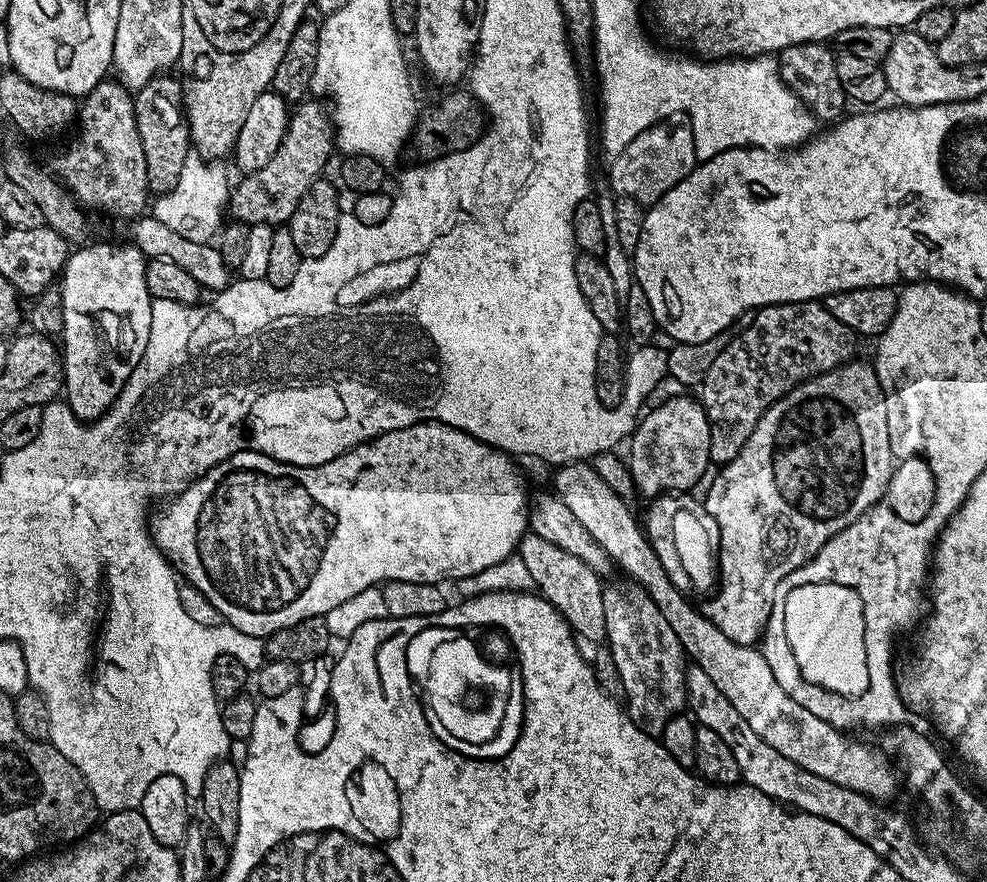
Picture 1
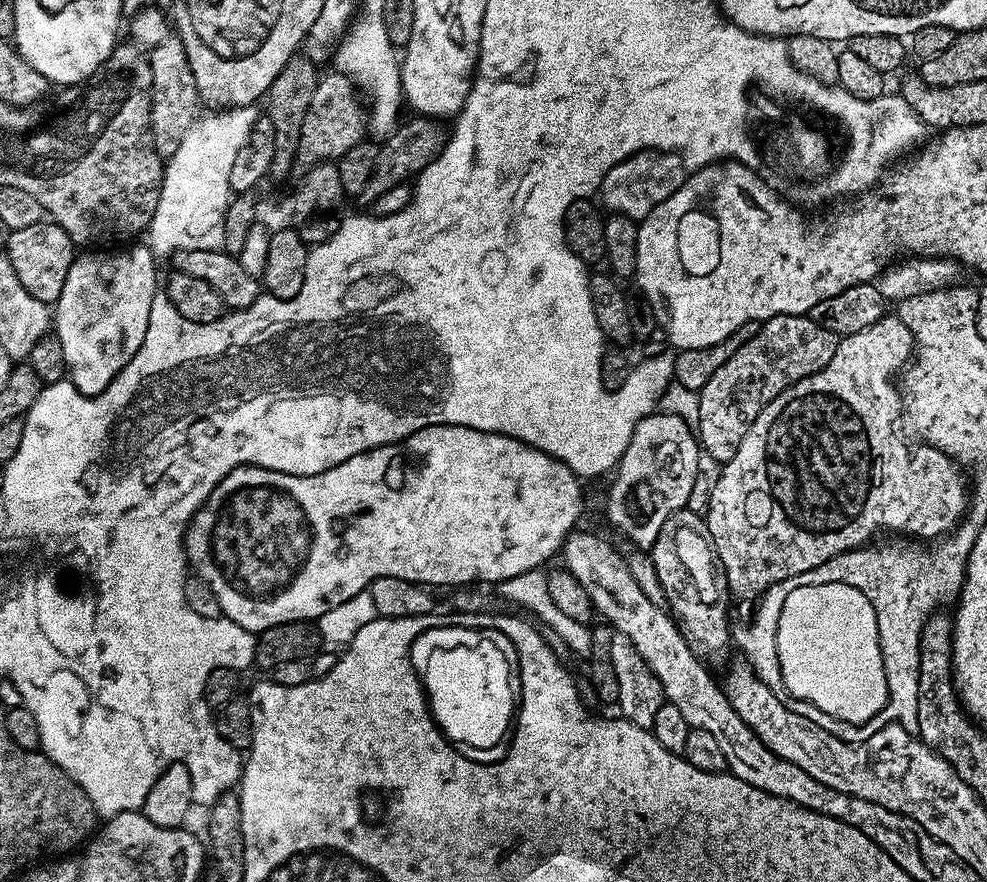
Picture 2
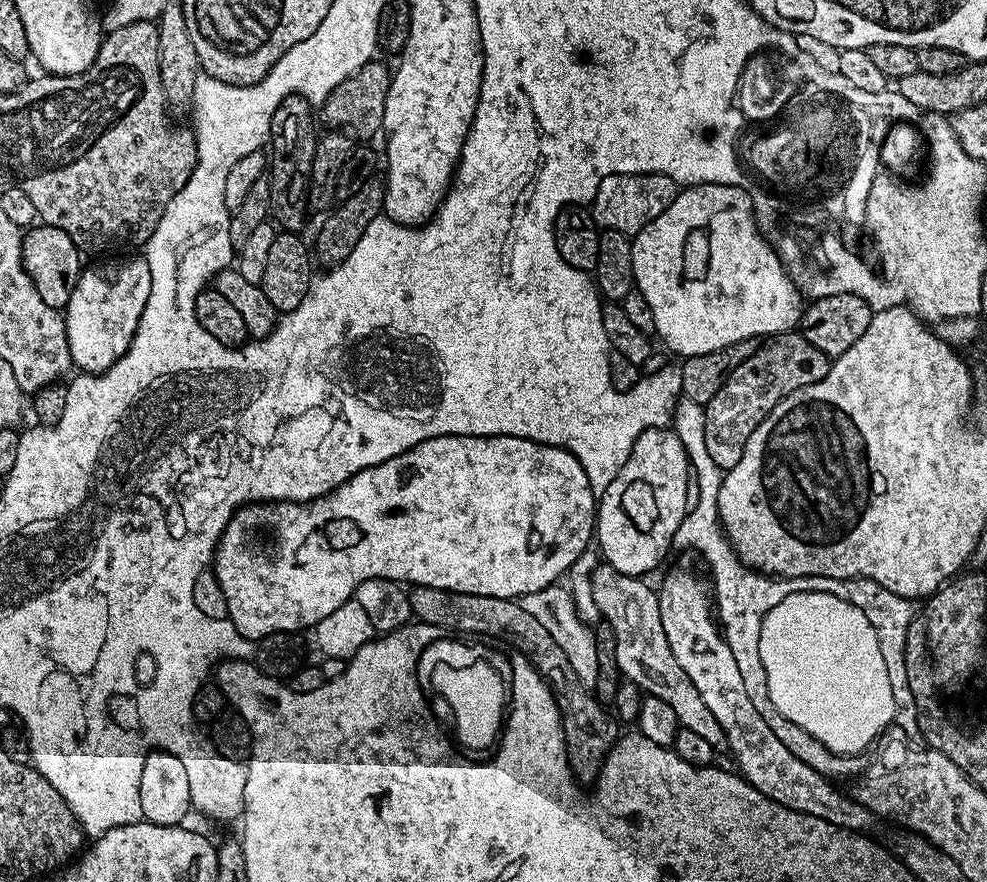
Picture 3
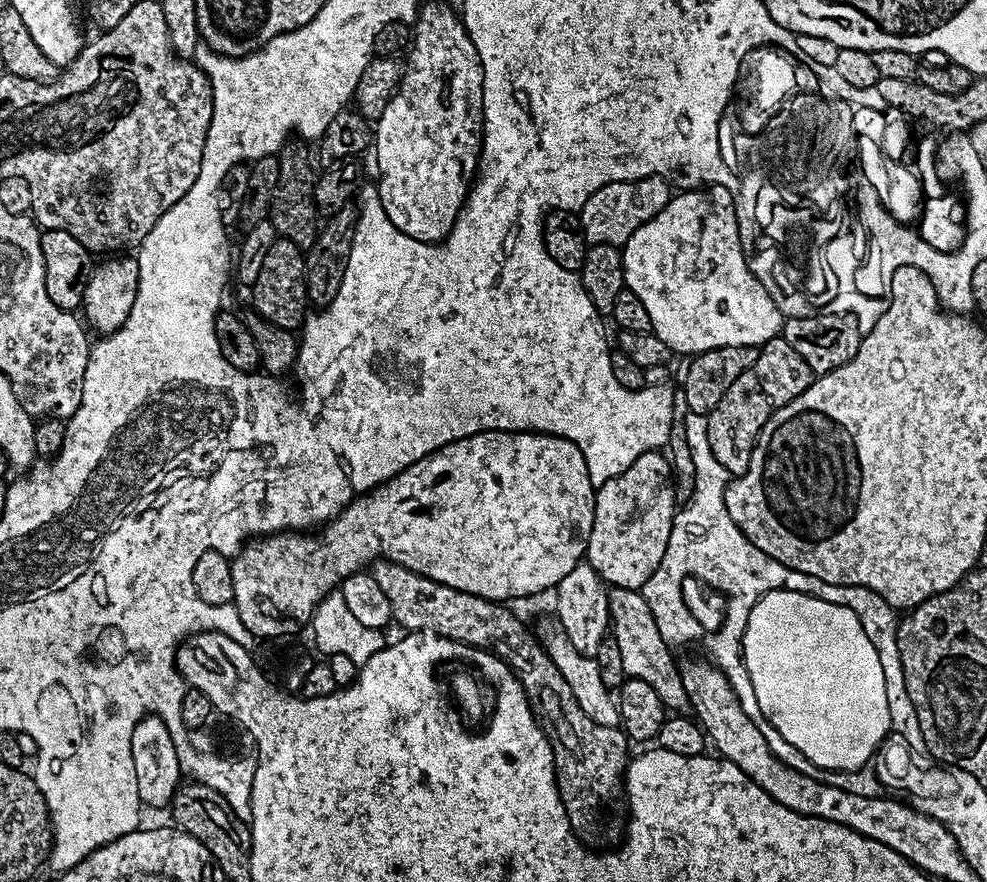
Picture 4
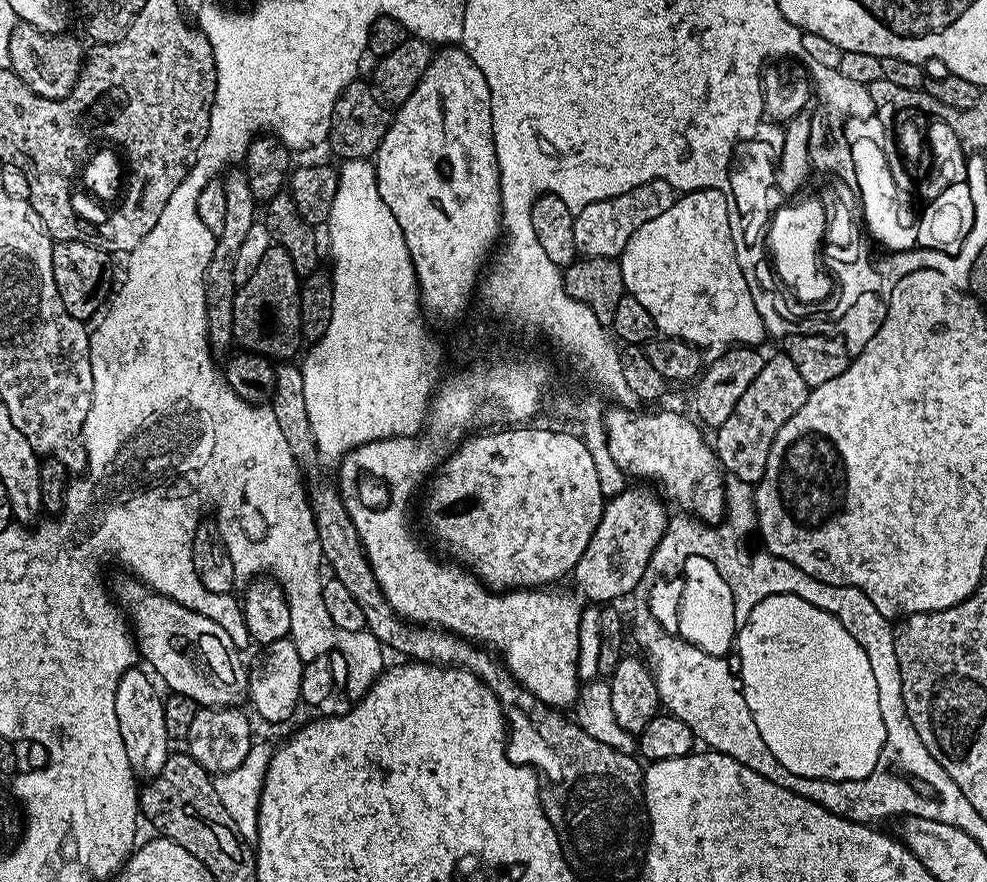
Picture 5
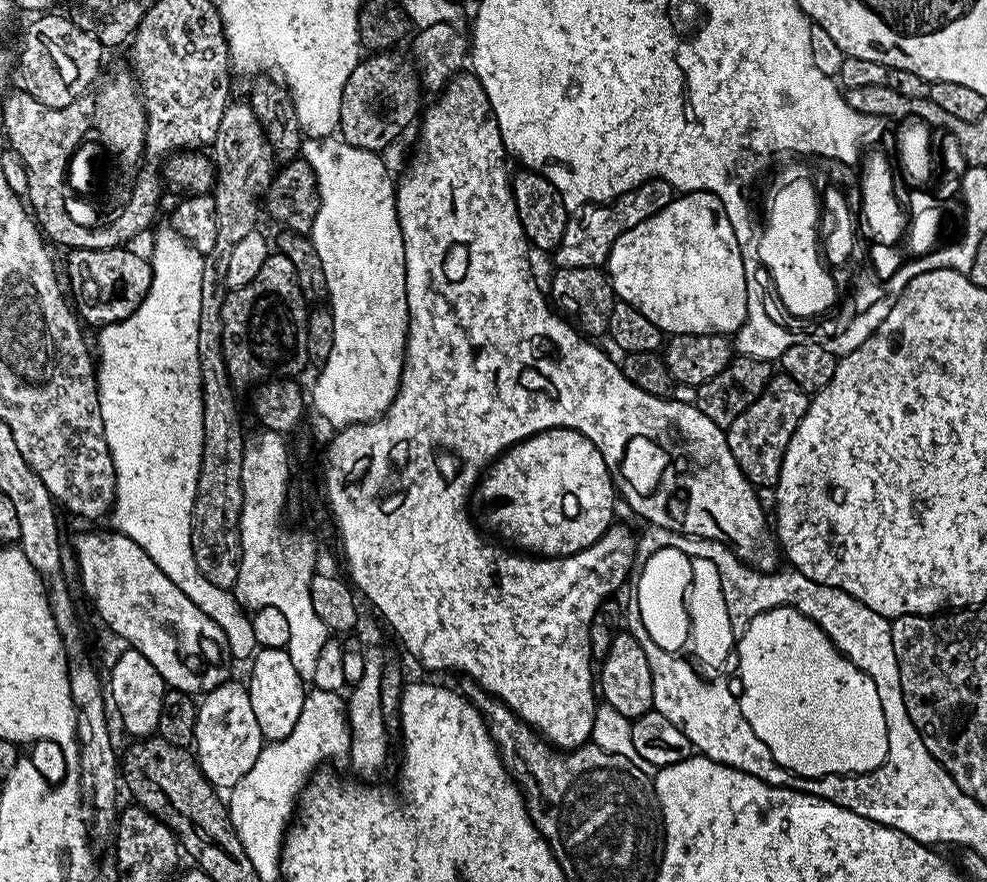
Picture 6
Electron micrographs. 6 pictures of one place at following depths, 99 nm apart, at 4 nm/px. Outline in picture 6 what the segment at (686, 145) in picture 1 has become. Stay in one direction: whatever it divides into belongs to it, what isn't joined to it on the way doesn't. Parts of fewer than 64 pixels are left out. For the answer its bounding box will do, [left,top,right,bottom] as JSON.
[555,186,650,268]

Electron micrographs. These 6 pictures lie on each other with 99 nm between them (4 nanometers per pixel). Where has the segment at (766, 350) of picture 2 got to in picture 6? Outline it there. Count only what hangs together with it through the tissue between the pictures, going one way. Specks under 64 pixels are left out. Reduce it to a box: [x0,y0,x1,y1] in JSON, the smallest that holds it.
[726,374,810,489]

